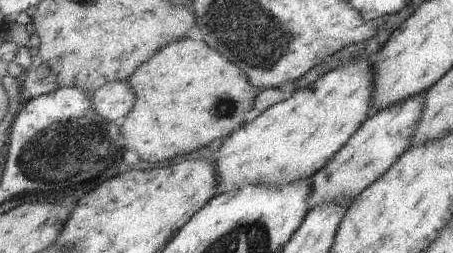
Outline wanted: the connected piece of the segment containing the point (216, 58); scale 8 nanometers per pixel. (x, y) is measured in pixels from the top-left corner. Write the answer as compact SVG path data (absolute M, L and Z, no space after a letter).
M197 36L178 40L150 58L128 84L136 94L132 112L120 123L126 146L146 162L164 162L190 154L241 128L246 112L256 108L259 89L222 52Z

